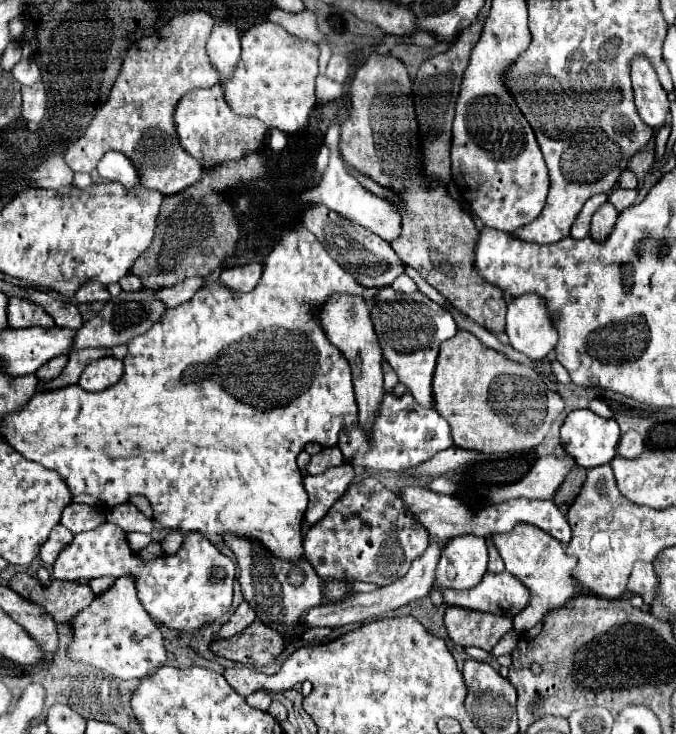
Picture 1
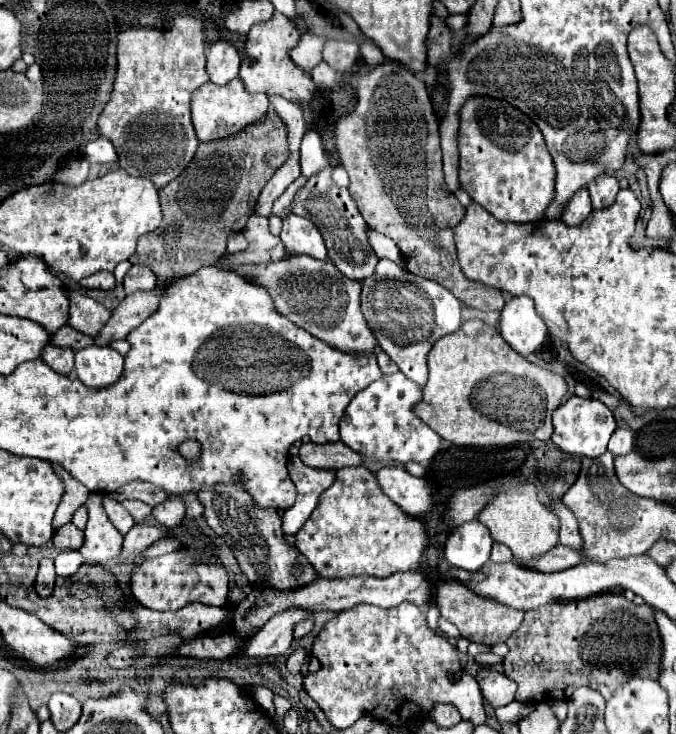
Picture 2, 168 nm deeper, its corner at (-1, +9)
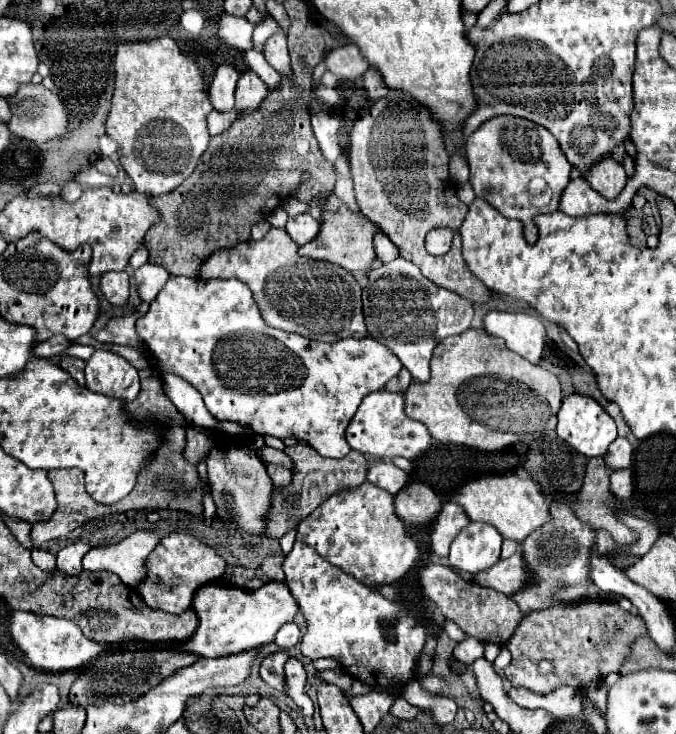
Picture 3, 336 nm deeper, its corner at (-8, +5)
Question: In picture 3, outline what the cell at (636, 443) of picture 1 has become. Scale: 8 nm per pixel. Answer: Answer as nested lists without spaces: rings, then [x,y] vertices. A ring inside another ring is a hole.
[[[617,438],[617,440],[609,446],[609,450],[607,450],[607,454],[603,456],[603,460],[605,460],[611,468],[615,468],[615,470],[619,470],[619,468],[629,468],[629,466],[633,464],[633,446],[631,446],[631,442],[629,442],[627,438]]]

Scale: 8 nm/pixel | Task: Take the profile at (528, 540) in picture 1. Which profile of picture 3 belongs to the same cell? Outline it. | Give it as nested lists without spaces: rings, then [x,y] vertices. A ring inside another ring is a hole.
[[[505,474],[505,476],[487,476],[487,478],[479,478],[473,482],[467,482],[463,486],[463,490],[459,488],[459,492],[453,496],[455,502],[459,502],[467,516],[473,522],[487,522],[491,526],[495,526],[503,538],[515,540],[515,542],[523,542],[533,530],[541,528],[543,524],[547,524],[551,520],[551,512],[549,512],[549,500],[547,496],[541,492],[539,484],[533,478],[523,478],[519,474]]]

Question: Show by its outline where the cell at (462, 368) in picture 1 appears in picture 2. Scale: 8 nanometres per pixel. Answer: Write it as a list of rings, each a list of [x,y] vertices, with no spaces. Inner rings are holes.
[[[478,318],[466,320],[454,334],[440,338],[428,352],[426,360],[430,376],[422,390],[422,400],[416,404],[416,416],[432,426],[444,440],[456,446],[510,446],[530,440],[550,440],[552,412],[562,404],[568,386],[562,376],[548,370],[538,370],[540,366],[516,356],[496,328]]]

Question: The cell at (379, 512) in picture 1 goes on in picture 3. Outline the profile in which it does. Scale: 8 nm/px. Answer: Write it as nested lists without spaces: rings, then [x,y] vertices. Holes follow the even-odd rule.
[[[369,482],[329,496],[297,526],[297,540],[309,544],[327,562],[367,586],[405,578],[421,554],[419,544],[407,534],[403,520],[395,514],[393,496]]]

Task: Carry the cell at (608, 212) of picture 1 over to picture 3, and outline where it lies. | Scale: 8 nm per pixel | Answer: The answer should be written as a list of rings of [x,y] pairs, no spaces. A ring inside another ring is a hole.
[[[607,156],[599,164],[595,164],[595,168],[591,168],[591,172],[587,174],[587,182],[603,198],[613,200],[625,188],[627,176],[625,176],[623,166],[613,156]]]

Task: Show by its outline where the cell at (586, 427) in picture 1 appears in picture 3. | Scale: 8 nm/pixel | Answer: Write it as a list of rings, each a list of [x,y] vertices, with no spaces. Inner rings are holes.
[[[571,394],[563,398],[561,410],[557,414],[557,436],[567,442],[573,450],[577,450],[579,454],[593,458],[593,456],[605,456],[607,448],[615,442],[617,438],[617,426],[613,422],[613,418],[601,408],[601,404],[589,396],[581,396],[581,394]]]

